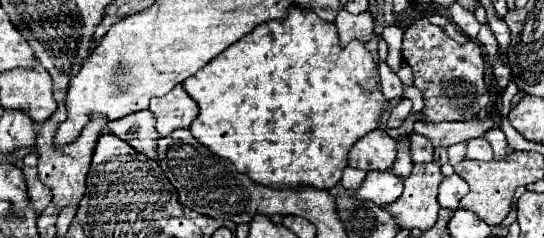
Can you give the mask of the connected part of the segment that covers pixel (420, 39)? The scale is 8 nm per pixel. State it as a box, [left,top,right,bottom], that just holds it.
[402,19,488,123]

